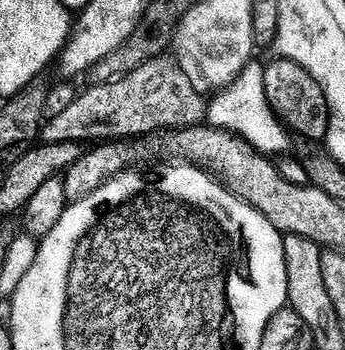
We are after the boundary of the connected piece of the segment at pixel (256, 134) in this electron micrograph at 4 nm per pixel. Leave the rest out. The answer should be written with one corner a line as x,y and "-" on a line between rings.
252,64
243,73
226,87
220,94
212,98
207,106
207,122
214,130
224,130
236,138
246,142
253,150
262,156
274,156
273,154
288,155
290,131
277,113
271,108
267,100
267,88
265,87
265,72
262,67

